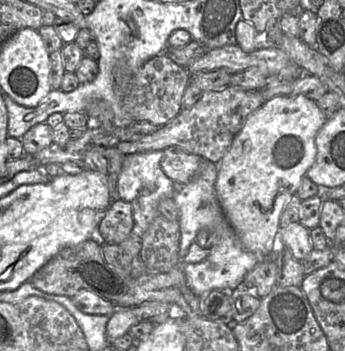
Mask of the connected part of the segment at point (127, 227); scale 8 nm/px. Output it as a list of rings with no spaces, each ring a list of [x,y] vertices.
[[[119,198],[112,201],[105,211],[93,239],[100,245],[103,243],[120,245],[131,234],[133,225],[131,204]]]

